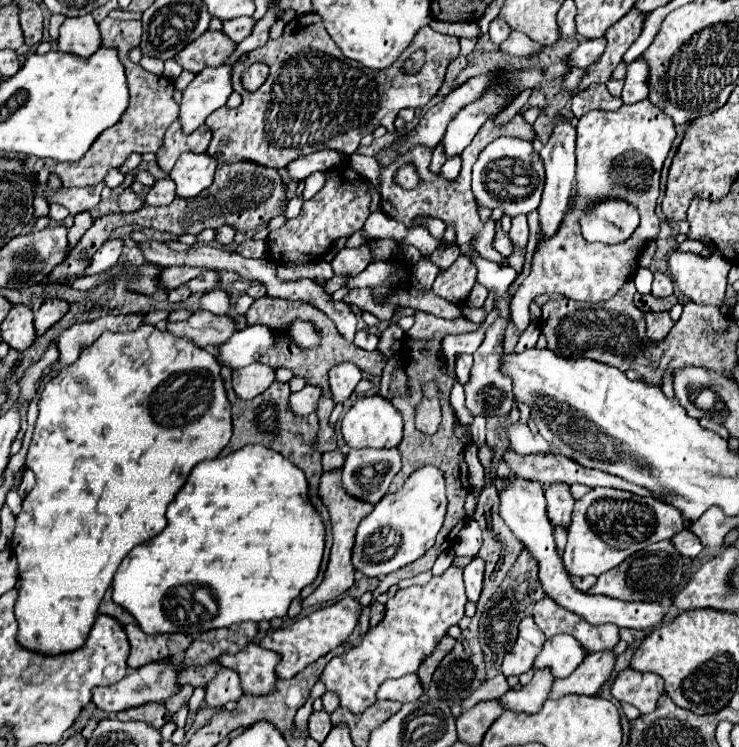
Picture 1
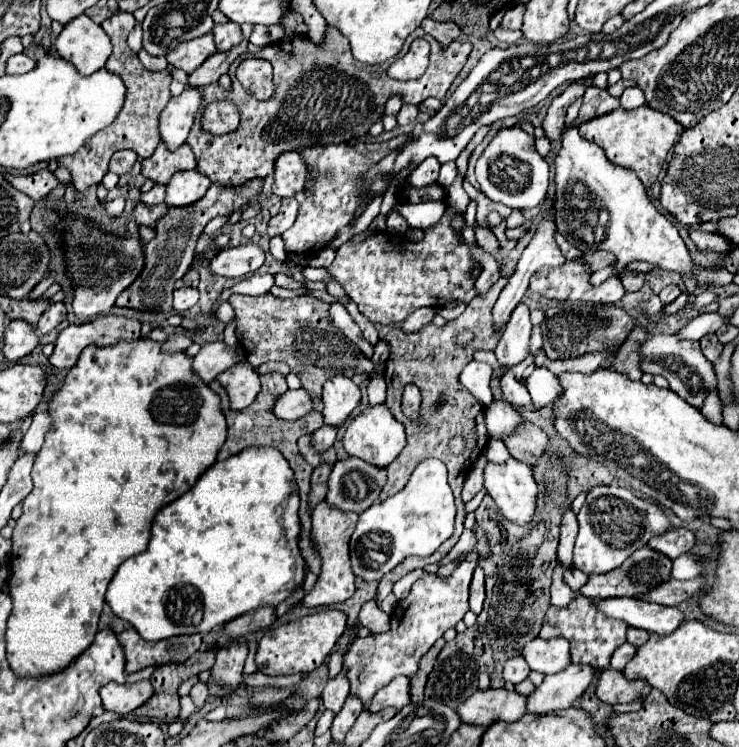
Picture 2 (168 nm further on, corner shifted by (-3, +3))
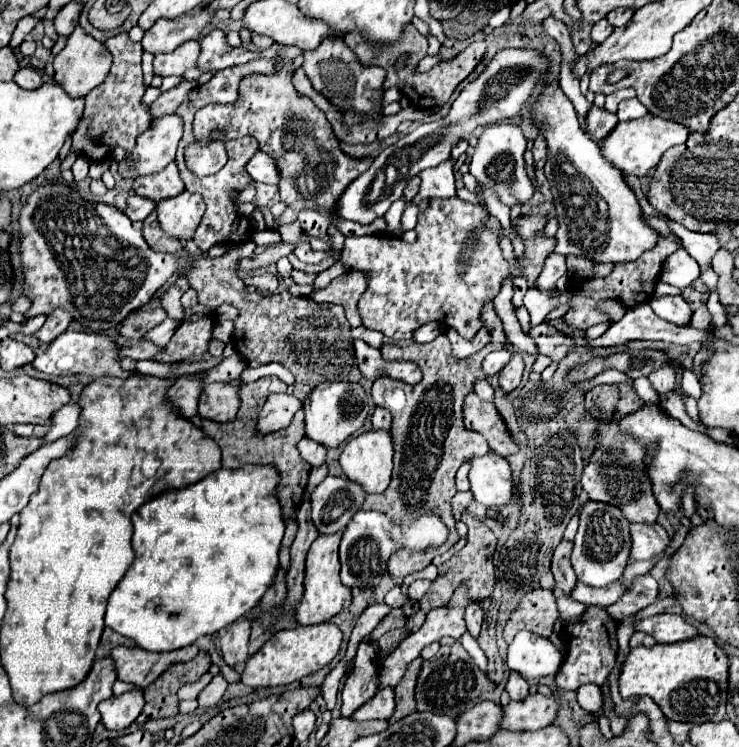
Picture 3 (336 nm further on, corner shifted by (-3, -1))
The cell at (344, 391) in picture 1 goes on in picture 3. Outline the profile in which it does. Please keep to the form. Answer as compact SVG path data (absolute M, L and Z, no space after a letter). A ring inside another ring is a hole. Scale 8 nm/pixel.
M332 381L332 383L324 383L324 385L318 385L308 401L304 401L304 435L320 445L324 445L326 449L332 449L332 447L338 447L342 441L346 441L352 433L356 433L366 417L368 417L368 411L370 411L370 397L368 393L364 391L364 387L360 383L344 383L344 381Z

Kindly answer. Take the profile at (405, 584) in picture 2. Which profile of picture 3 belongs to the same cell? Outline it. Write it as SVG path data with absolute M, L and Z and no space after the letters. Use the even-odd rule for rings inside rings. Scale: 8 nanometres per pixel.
M396 585L394 589L390 589L388 593L386 593L386 597L384 597L384 603L388 603L390 607L400 607L404 601L406 601L408 597L402 593L402 589Z

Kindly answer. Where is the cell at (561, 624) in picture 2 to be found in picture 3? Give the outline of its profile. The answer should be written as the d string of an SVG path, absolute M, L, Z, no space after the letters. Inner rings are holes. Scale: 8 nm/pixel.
M588 607L584 611L584 621L576 625L568 625L564 629L564 637L568 643L568 653L564 663L560 665L556 673L556 687L560 691L576 691L584 683L594 683L602 685L608 677L608 673L614 667L616 661L616 651L618 651L618 641L616 641L616 629L618 623L606 613L602 607Z

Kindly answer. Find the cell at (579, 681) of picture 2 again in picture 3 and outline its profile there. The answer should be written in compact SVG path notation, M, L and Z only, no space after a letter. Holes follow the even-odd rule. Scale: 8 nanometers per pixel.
M540 693L530 695L526 701L510 701L504 707L500 729L508 731L536 731L550 725L556 717L558 701Z

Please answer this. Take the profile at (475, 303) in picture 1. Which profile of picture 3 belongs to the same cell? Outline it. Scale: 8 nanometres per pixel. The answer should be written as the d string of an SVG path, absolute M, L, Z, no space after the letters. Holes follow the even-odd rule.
M448 159L444 165L436 165L432 169L424 169L420 175L420 197L432 199L432 197L452 197L456 195L454 187L454 161Z

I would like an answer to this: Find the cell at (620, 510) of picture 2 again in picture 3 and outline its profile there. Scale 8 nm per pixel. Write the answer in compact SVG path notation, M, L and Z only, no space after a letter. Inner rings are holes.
M588 501L584 505L584 509L580 511L580 527L570 555L570 563L574 567L578 581L590 587L606 587L608 583L614 583L622 577L630 555L628 525L630 525L628 519L614 505L594 503L594 501Z

